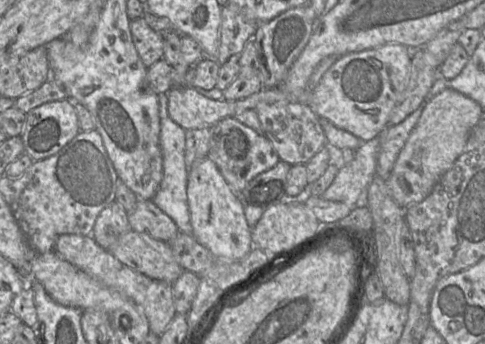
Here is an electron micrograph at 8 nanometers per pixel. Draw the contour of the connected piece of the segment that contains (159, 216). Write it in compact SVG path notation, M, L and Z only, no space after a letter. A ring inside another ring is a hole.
M138 200L135 209L128 213L130 228L138 233L170 242L179 233L175 222L151 200Z

